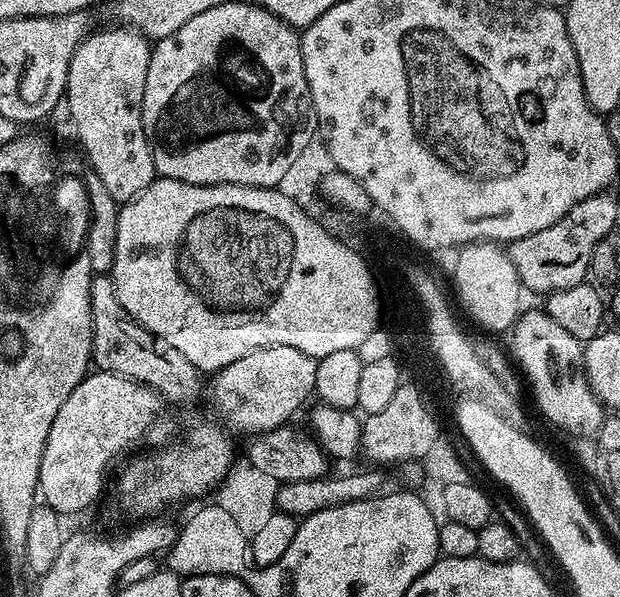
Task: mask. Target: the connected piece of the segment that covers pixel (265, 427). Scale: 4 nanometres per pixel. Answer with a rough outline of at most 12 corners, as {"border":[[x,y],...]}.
{"border":[[242,355],[211,378],[240,433],[270,432],[313,396],[317,358]]}

